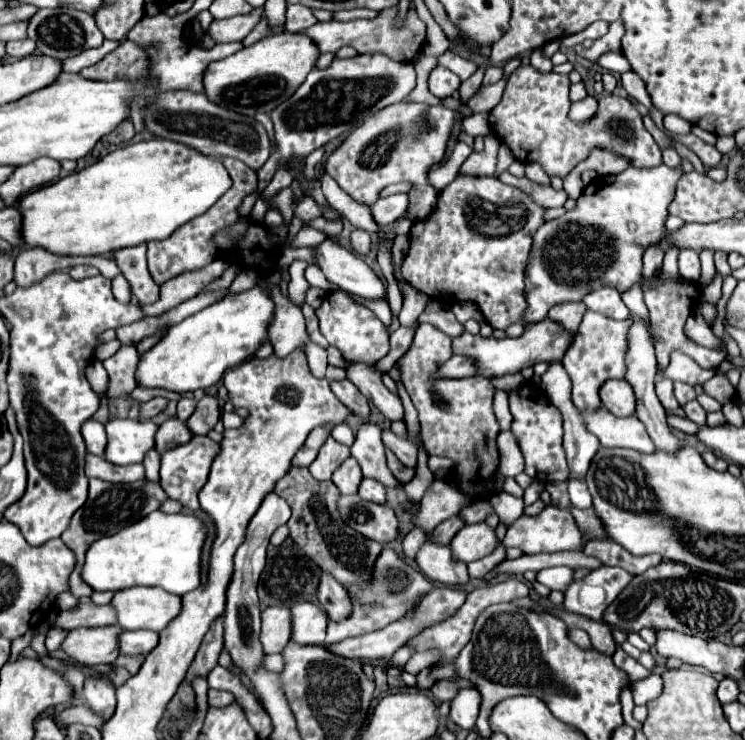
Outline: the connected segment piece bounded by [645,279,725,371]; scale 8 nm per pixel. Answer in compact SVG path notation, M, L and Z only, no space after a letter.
M673 279L673 281L667 281L667 283L659 285L659 287L653 287L653 289L645 291L645 305L649 309L651 335L653 335L653 343L655 343L659 371L663 371L665 365L669 363L669 353L673 349L681 349L693 361L699 361L699 365L703 369L717 369L719 363L725 359L723 351L713 351L713 349L701 347L701 345L693 343L691 339L687 339L685 333L683 333L683 327L685 327L685 321L689 317L689 311L691 311L693 305L697 305L697 301L699 301L697 287L691 285L691 283L687 283L687 281L683 281L683 279Z

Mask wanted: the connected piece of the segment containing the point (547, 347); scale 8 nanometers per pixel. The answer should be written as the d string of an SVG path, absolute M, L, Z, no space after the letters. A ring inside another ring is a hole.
M543 319L539 323L525 323L525 331L521 337L505 337L505 339L493 339L493 337L481 337L481 335L471 335L463 333L461 337L453 339L453 353L455 355L465 355L469 359L475 359L479 365L479 373L485 377L499 377L505 373L519 373L525 367L533 367L535 363L549 363L549 361L561 361L569 341L569 333L557 325L557 321Z

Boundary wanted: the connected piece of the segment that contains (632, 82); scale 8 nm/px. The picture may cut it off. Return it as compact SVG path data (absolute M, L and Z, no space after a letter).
M633 71L623 73L623 75L621 75L621 85L623 85L623 89L625 89L631 97L635 97L641 105L645 105L647 109L653 107L651 97L649 97L649 93L647 93L647 89L645 89L645 83L641 81L641 77L637 77L637 73L633 73Z

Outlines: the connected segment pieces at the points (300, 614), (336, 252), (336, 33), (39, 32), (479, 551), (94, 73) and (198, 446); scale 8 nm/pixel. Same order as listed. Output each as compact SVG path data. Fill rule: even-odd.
M309 601L297 603L291 607L293 611L293 637L291 641L301 645L323 645L329 617L327 613Z
M325 239L315 245L313 251L317 257L317 267L325 273L327 281L365 299L385 299L381 279L359 255L341 247L333 239Z
M393 7L393 9L383 9L381 13L377 13L375 19L353 19L347 23L339 23L339 21L321 23L319 21L317 25L305 29L303 33L313 37L313 41L321 49L321 53L327 53L327 51L337 53L343 45L351 45L353 49L357 49L357 53L381 51L395 61L413 61L415 53L421 53L423 45L425 45L425 23L417 17L415 7L409 7L407 17L403 19L401 27L395 25L397 15L399 15L399 7Z
M39 9L33 15L33 19L29 21L29 39L33 39L37 43L37 49L43 55L57 57L57 59L75 57L81 51L99 47L105 41L93 15L89 15L85 11L77 11L77 9Z
M487 523L465 525L449 543L455 561L461 563L471 563L489 555L495 549L495 545L497 545L495 531Z
M127 39L105 59L83 69L81 75L97 81L127 79L127 77L131 77L133 81L141 81L147 75L147 55L137 43Z
M195 435L189 443L179 445L175 449L169 449L161 455L161 487L169 493L171 499L177 499L183 503L185 509L197 511L199 509L199 501L197 501L197 493L201 491L201 487L207 481L209 475L209 467L213 463L213 457L217 455L217 443L211 441L205 435Z

